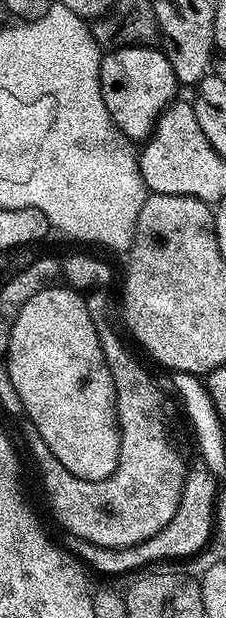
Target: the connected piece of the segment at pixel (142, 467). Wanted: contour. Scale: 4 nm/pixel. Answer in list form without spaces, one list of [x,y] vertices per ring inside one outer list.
[[[70,253],[66,261],[64,257],[64,281],[69,288],[84,294],[88,315],[92,315],[104,359],[110,368],[114,393],[122,393],[122,410],[118,412],[118,428],[122,435],[118,466],[103,481],[85,481],[76,475],[66,477],[66,473],[58,469],[60,459],[48,451],[48,443],[40,439],[32,422],[21,422],[22,437],[42,472],[42,485],[54,512],[53,520],[65,522],[75,534],[82,534],[82,539],[93,546],[132,547],[156,535],[176,514],[187,466],[182,465],[183,454],[179,450],[167,447],[162,439],[162,430],[158,429],[158,421],[154,421],[154,390],[160,387],[159,382],[150,378],[147,366],[141,360],[134,365],[139,358],[122,346],[117,331],[110,326],[110,317],[106,314],[106,304],[110,301],[109,267],[98,257]]]

